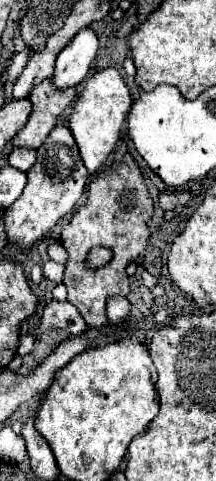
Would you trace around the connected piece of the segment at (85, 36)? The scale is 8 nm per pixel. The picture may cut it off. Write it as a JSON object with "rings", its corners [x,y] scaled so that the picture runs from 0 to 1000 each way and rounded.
{"rings":[[[431,54],[375,58],[338,75],[329,91],[310,91],[310,100],[292,100],[264,116],[264,133],[245,150],[255,179],[310,183],[394,166],[449,104],[458,104],[458,87],[449,87],[440,58]]]}

